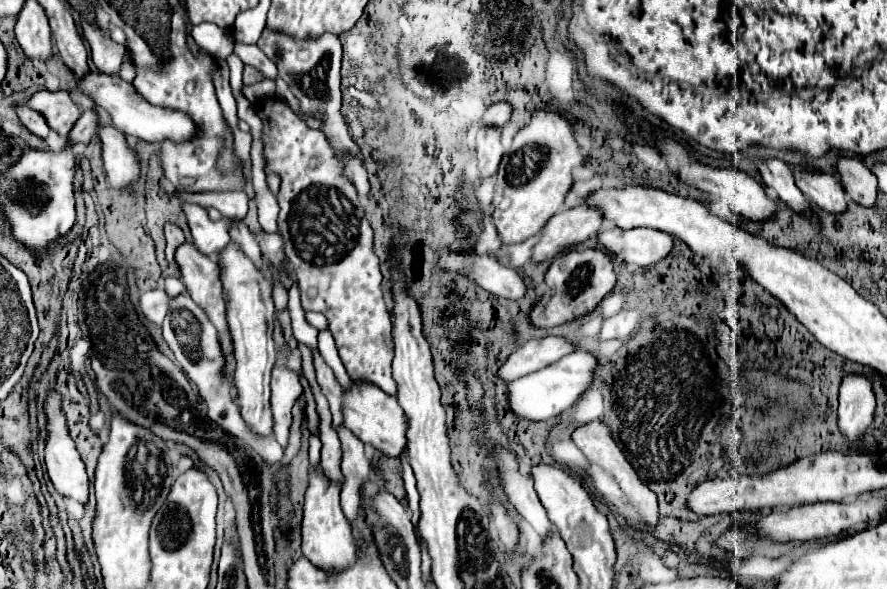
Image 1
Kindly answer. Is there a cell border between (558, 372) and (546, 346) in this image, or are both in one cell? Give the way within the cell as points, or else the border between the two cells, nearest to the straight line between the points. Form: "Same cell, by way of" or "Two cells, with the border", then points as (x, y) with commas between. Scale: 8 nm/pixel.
Two cells, with the border (508, 382), (535, 373), (535, 371), (540, 371), (553, 363), (557, 363), (564, 356), (578, 350)

